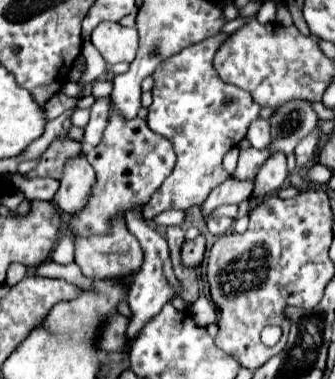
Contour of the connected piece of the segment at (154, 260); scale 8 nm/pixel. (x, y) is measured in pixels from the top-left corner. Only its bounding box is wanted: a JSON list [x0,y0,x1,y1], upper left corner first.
[125,213,183,339]

